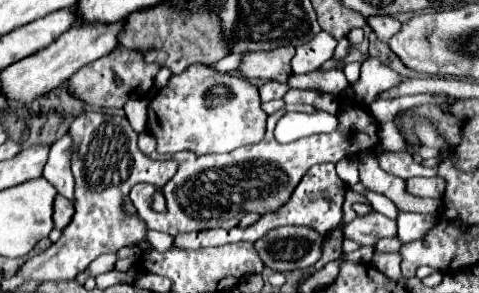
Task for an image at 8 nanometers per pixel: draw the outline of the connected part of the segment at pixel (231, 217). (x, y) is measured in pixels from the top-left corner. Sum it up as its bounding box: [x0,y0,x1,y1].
[130,98,436,236]

